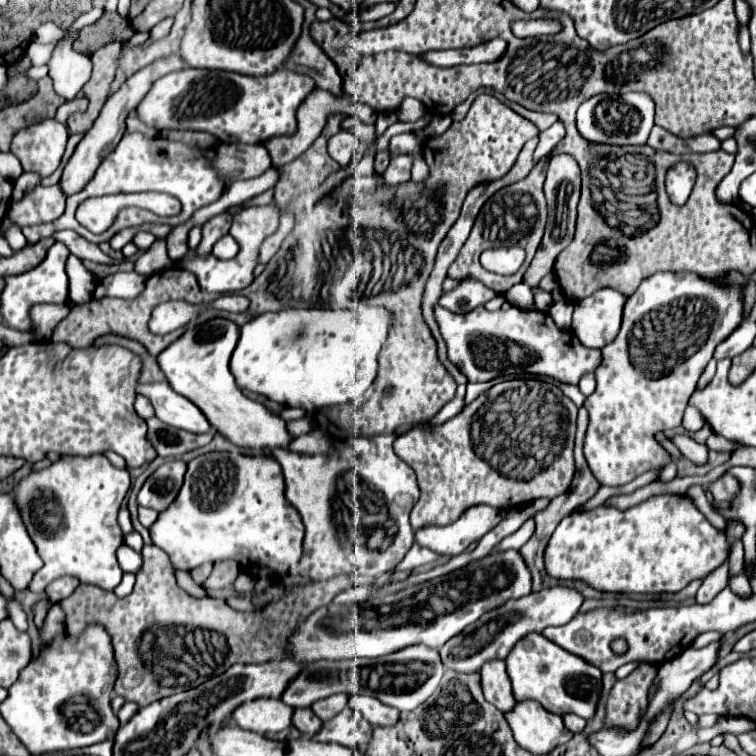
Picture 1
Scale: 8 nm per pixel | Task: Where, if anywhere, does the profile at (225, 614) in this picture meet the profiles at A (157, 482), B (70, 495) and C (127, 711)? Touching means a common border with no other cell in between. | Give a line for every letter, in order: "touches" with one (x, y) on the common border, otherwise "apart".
A: apart
B: touches (97, 586)
C: touches (133, 702)

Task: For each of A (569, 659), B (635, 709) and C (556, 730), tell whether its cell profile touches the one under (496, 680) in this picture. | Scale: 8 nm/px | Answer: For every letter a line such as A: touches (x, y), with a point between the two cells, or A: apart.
A: touches (510, 681)
B: apart
C: touches (512, 709)

